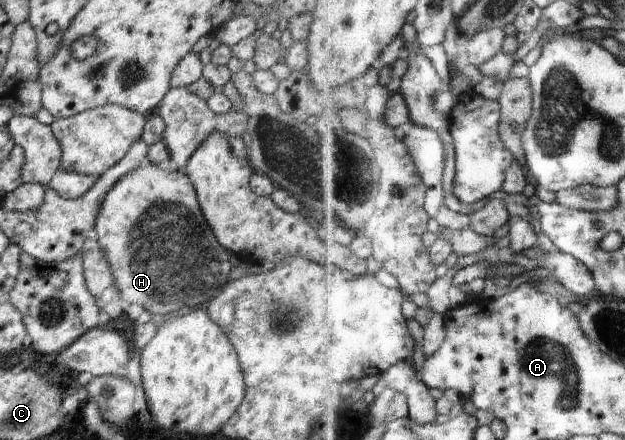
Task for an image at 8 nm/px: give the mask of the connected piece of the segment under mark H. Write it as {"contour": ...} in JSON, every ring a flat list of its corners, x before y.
{"contour":[[143,158,137,169,124,175,104,195,94,229,120,296,127,304,137,303,152,315,178,313,185,305,192,309,203,303,203,307,206,306,221,293,230,280,229,273,235,268,229,260,231,253,217,241,206,222,189,178,181,171,161,169,149,158]]}

